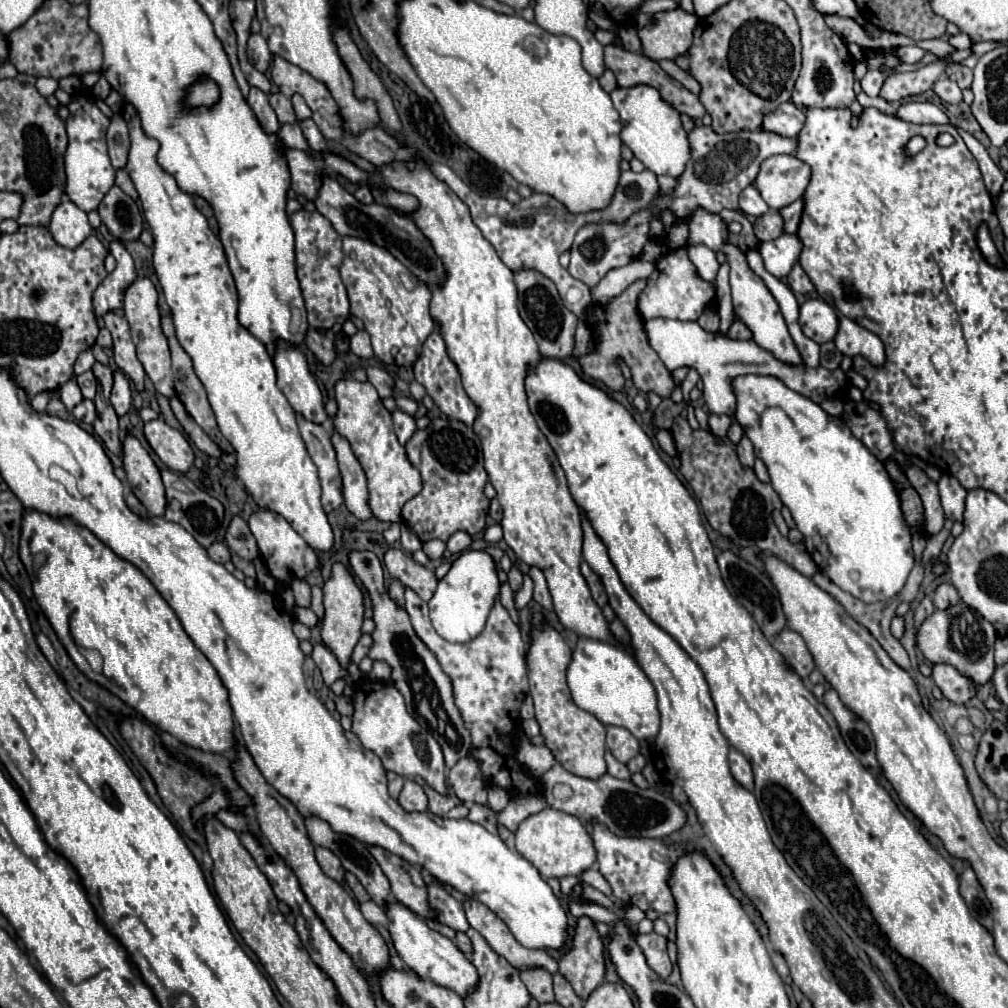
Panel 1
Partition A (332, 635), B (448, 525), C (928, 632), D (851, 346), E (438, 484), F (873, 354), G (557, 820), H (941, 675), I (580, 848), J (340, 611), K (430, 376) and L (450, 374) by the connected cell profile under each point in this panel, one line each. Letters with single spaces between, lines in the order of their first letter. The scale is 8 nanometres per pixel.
A J
B E
C
D F
G I
H
K L

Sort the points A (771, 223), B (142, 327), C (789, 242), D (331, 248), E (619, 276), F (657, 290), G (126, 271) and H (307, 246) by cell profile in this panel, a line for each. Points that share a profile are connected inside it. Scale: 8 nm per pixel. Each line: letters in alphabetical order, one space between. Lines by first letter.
A
B
C
D H
E
F
G

